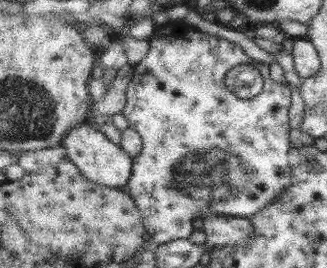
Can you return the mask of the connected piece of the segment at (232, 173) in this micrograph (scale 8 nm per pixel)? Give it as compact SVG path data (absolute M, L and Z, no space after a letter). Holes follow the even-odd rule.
M169 20L162 26L156 27L148 43L150 44L148 54L134 65L134 79L129 85L127 107L124 108L123 115L129 121L129 128L138 131L138 134L143 138L143 149L138 157L135 158L132 178L127 183L127 186L129 187L128 194L136 201L136 206L142 212L144 227L151 235L151 246L155 248L159 245L170 243L172 240L188 239L192 235L192 231L199 228L201 218L206 217L208 214L233 215L251 219L258 212L267 210L276 201L275 197L283 195L286 188L292 185L292 166L290 166L289 157L293 145L290 143L290 117L288 117L288 111L290 111L290 107L294 105L294 102L292 102L290 85L273 81L270 78L270 67L268 64L248 57L244 53L244 49L237 44L196 30L182 22L182 20ZM242 64L253 65L258 68L265 79L262 93L252 99L240 99L225 84L227 73L233 67L238 67Z

